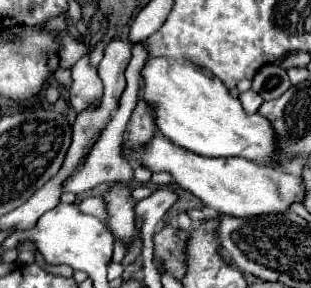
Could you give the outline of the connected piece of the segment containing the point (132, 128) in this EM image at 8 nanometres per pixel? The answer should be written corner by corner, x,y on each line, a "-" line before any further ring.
139,98
137,102
137,108
129,120
129,126
127,126
127,136
129,136
129,144
135,146
135,144
145,144
155,132
157,132
157,126
151,118
151,112
147,108
147,104

